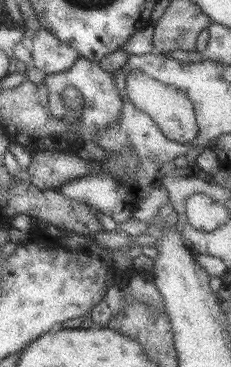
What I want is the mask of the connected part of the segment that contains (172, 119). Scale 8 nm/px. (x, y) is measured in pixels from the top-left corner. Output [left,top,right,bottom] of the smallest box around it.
[126,69,197,144]

